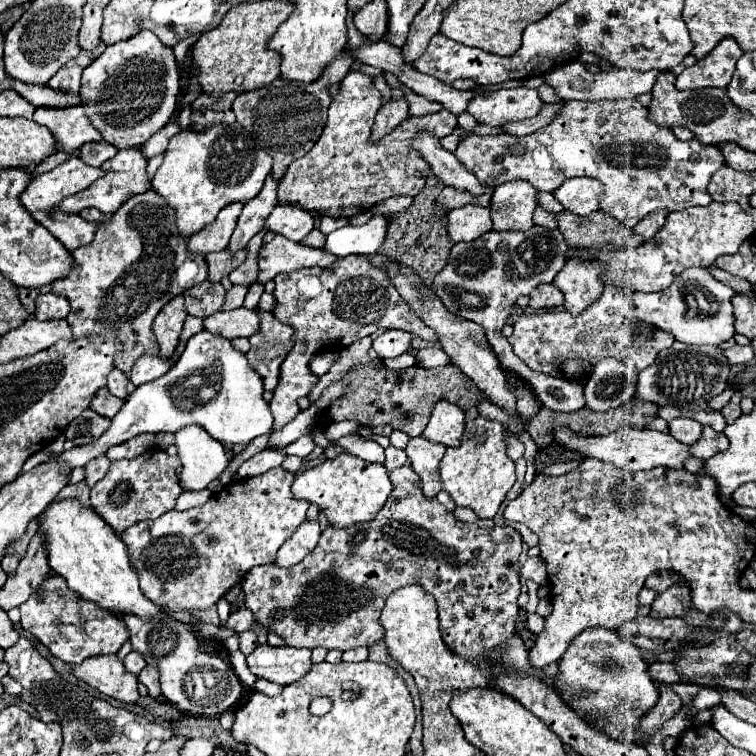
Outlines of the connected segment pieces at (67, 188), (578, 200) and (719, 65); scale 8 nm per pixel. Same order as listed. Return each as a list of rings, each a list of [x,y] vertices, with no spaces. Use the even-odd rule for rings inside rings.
[[[69,158],[51,172],[45,172],[39,178],[31,180],[29,188],[21,194],[21,204],[29,212],[51,210],[63,198],[89,188],[103,174],[105,172],[101,168],[87,166],[81,162],[81,158]]]
[[[571,178],[553,194],[565,210],[577,216],[589,216],[591,212],[599,210],[601,182],[593,178]]]
[[[733,38],[721,40],[707,58],[699,60],[695,66],[685,68],[675,86],[679,90],[697,90],[697,88],[725,88],[735,72],[737,60],[743,56],[739,44]]]

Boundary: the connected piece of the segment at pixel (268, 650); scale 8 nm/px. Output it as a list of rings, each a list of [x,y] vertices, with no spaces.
[[[259,644],[247,656],[247,666],[257,678],[265,678],[279,686],[287,686],[303,678],[311,670],[313,662],[311,650],[291,646],[273,648],[269,644]]]

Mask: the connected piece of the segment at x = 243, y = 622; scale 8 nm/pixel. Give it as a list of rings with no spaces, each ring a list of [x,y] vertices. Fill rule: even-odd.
[[[239,608],[239,610],[235,610],[235,612],[229,616],[229,620],[227,620],[227,628],[229,628],[229,630],[235,630],[235,632],[251,630],[253,624],[255,624],[253,614],[249,614],[247,608]]]

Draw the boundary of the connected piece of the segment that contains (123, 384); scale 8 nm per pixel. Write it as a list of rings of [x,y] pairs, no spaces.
[[[113,370],[113,372],[109,374],[109,378],[107,378],[107,388],[109,388],[109,392],[115,394],[115,396],[119,396],[121,400],[127,400],[127,396],[129,396],[127,384],[129,384],[129,380],[127,380],[125,372],[121,372],[121,370]]]

